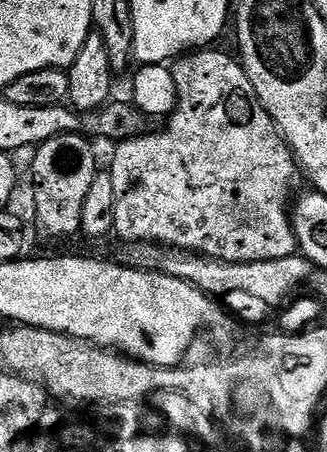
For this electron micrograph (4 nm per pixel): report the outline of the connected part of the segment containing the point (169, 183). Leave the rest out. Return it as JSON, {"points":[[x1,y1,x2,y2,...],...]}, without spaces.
{"points":[[202,48,178,57,172,63,171,69,175,76,177,89,177,104,173,113,168,115,164,123,165,130,146,132,137,138,127,138,116,143,113,163,107,166,111,176,111,184,115,184,115,224,116,237,121,237,125,244,156,244,162,248,187,250,207,258,219,258,222,262,258,262,259,260,279,260,298,253,297,241,293,225,289,223,291,213,290,202,294,197,293,189,297,186,299,167,284,138,277,133,277,126,271,116,263,108,259,96,253,92,253,85,247,76,245,67,236,57,224,54,218,48]]}

